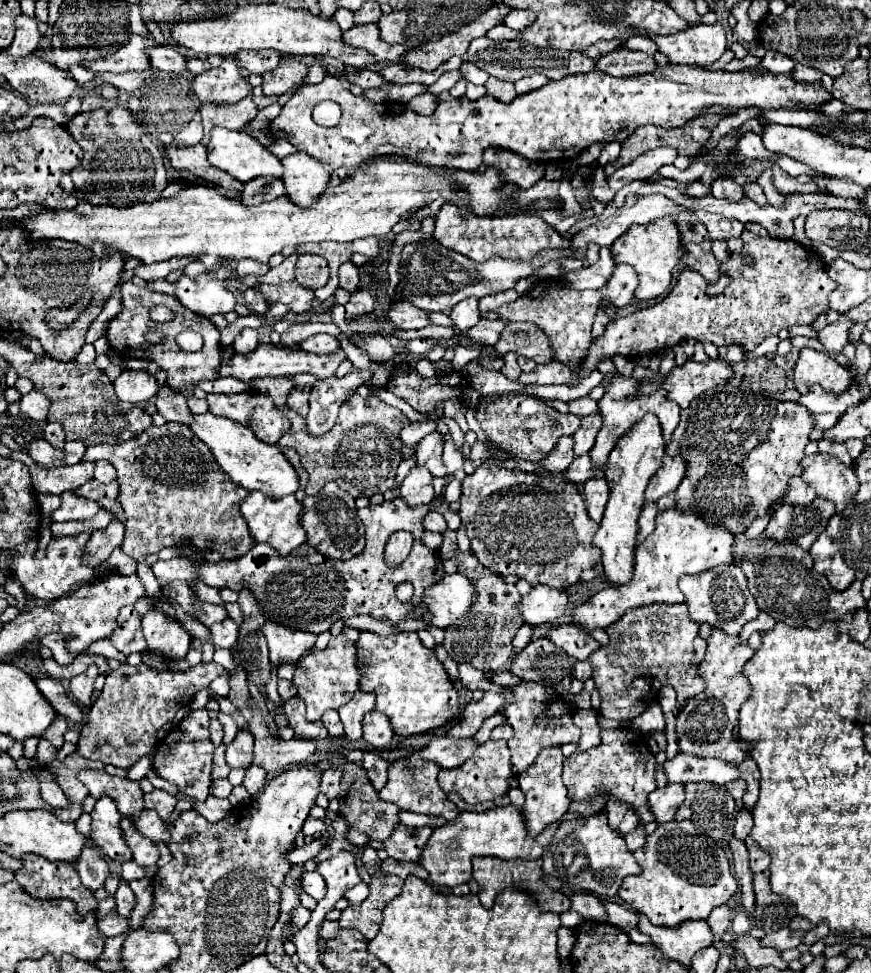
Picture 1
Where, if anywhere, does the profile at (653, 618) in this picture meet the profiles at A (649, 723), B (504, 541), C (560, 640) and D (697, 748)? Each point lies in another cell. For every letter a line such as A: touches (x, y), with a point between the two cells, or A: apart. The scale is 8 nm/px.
A: touches (645, 707)
B: apart
C: touches (593, 652)
D: touches (697, 693)

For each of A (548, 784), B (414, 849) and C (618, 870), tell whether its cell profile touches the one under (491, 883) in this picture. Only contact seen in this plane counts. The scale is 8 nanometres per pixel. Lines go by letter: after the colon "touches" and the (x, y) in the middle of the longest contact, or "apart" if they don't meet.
A: apart
B: apart
C: touches (541, 865)

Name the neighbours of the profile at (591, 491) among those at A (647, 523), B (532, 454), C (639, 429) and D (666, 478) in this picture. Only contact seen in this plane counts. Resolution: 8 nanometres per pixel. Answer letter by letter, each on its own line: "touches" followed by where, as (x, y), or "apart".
A: apart
B: apart
C: touches (607, 499)
D: apart

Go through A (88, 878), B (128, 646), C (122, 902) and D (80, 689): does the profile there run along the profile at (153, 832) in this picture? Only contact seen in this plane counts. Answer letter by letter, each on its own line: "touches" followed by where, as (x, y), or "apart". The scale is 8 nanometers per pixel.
A: apart
B: apart
C: apart
D: apart

